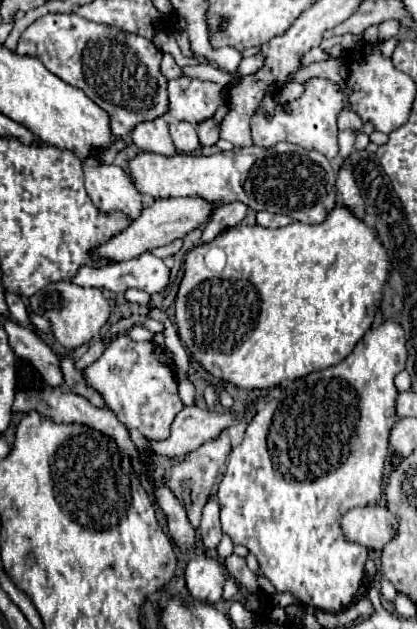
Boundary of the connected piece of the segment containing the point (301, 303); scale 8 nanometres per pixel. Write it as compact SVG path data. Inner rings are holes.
M335 206L333 210L329 210L327 218L321 224L291 222L291 224L287 224L283 228L275 228L275 230L273 228L263 228L259 224L255 224L255 226L237 224L237 226L225 230L223 234L219 234L211 244L197 246L187 254L185 276L181 280L177 300L175 300L175 308L177 308L175 318L177 318L177 326L179 326L179 336L187 344L193 358L199 360L201 366L211 376L227 380L227 382L231 382L239 388L247 388L247 390L273 388L273 386L279 386L285 380L297 380L297 378L303 378L303 376L307 376L315 370L331 368L331 366L339 364L341 360L345 360L353 352L355 344L363 338L363 334L371 328L371 324L375 320L375 314L379 310L379 302L383 300L383 290L389 282L389 274L391 274L391 258L387 256L387 248L383 248L383 242L379 240L379 234L371 226L367 226L363 220L359 220L349 208L343 208L343 206ZM213 246L223 248L225 254L227 254L227 266L219 274L211 272L203 262L207 250L213 248Z

